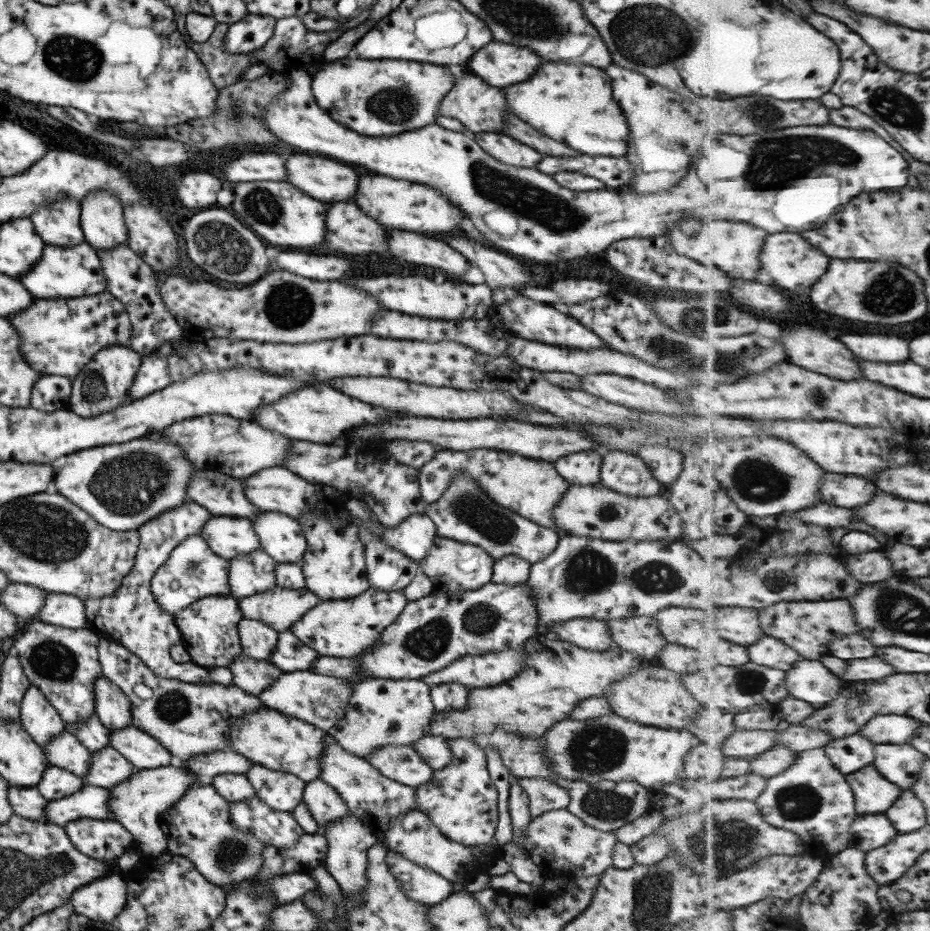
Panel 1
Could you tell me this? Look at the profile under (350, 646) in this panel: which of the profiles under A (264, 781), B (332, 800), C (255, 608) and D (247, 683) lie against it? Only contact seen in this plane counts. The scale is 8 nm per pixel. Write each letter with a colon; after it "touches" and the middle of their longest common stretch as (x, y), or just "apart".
A: apart
B: apart
C: touches (303, 614)
D: apart

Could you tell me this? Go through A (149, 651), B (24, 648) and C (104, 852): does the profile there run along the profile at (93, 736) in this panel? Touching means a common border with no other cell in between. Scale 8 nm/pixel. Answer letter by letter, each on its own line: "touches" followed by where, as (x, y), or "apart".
A: apart
B: touches (79, 719)
C: apart

